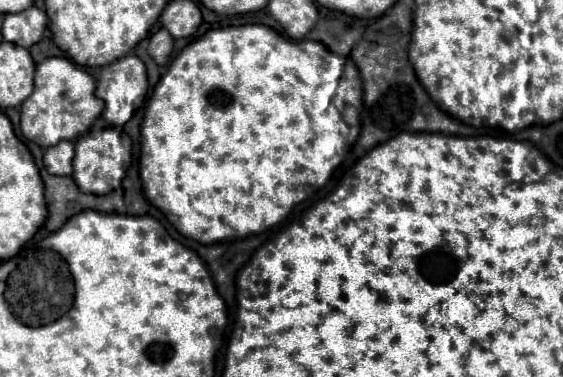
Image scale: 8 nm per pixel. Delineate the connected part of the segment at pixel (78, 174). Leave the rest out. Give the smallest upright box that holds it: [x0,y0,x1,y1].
[73,128,132,194]

